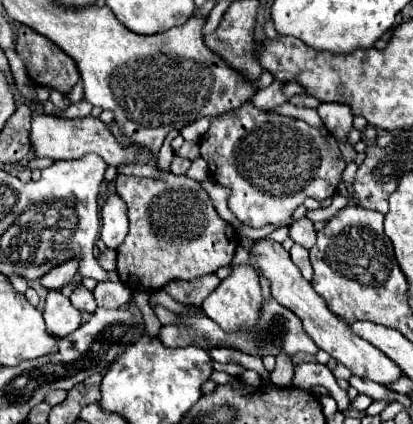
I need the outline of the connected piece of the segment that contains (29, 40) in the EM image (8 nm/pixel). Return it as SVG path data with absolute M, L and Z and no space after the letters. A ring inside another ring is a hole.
M28 26L18 28L16 51L32 80L44 82L62 94L68 94L80 80L76 62L52 40Z

